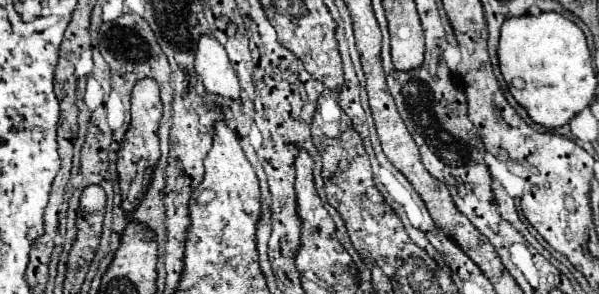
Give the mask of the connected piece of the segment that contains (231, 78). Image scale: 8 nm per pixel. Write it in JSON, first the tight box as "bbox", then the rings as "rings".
{"bbox":[195,35,239,99],"rings":[[[203,35],[195,51],[195,71],[203,79],[203,85],[211,93],[237,99],[239,97],[239,79],[227,57],[225,47],[209,35]]]}

